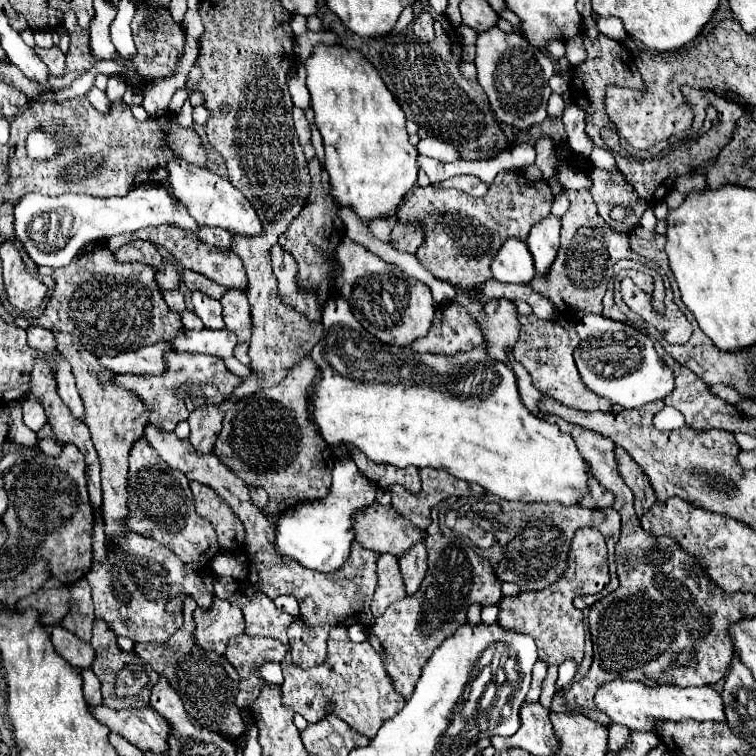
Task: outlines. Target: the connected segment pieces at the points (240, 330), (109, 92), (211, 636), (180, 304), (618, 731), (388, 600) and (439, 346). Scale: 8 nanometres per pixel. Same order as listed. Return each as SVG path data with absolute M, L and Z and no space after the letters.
M227 289L227 293L221 297L223 305L223 321L229 329L233 329L239 337L237 349L235 349L235 359L241 361L243 365L249 365L249 341L253 333L253 321L251 321L251 305L247 301L247 293L239 289Z
M113 75L113 77L109 77L109 83L107 83L107 89L105 89L105 95L107 95L109 101L121 101L125 89L127 89L125 81L123 81L119 75Z
M213 597L213 605L209 611L195 611L195 643L207 651L225 653L227 641L245 629L241 609L225 599Z
M175 291L175 293L163 293L167 305L171 311L175 313L183 313L185 311L185 299L183 299L183 293L181 291Z
M611 725L609 727L609 751L619 751L625 745L629 745L631 731L625 729L625 725Z
M383 553L377 561L377 589L371 601L371 613L375 617L381 617L387 609L387 605L403 599L407 595L405 583L399 571L399 561L391 553Z
M457 303L439 305L429 333L409 345L415 353L435 353L453 357L467 353L485 341L479 325L471 319L467 307Z

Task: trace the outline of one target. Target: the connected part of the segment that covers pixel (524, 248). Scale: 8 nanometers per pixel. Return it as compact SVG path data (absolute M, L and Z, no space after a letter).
M509 239L491 263L493 277L501 283L529 283L535 277L535 261L527 241Z

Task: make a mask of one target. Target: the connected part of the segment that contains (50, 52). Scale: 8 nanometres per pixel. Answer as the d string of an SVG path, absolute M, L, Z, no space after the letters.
M35 47L35 53L45 61L45 65L49 65L51 75L61 77L65 73L65 69L67 69L67 65L65 65L65 53L59 47L51 47L51 49Z

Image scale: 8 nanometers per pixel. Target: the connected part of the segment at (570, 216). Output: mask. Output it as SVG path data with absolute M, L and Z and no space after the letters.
M567 191L567 197L571 199L571 207L561 217L559 253L545 277L535 277L529 287L547 297L563 319L581 321L589 313L601 315L601 299L607 289L611 267L621 259L639 259L639 255L631 251L627 235L613 231L599 217L595 201L587 191Z

